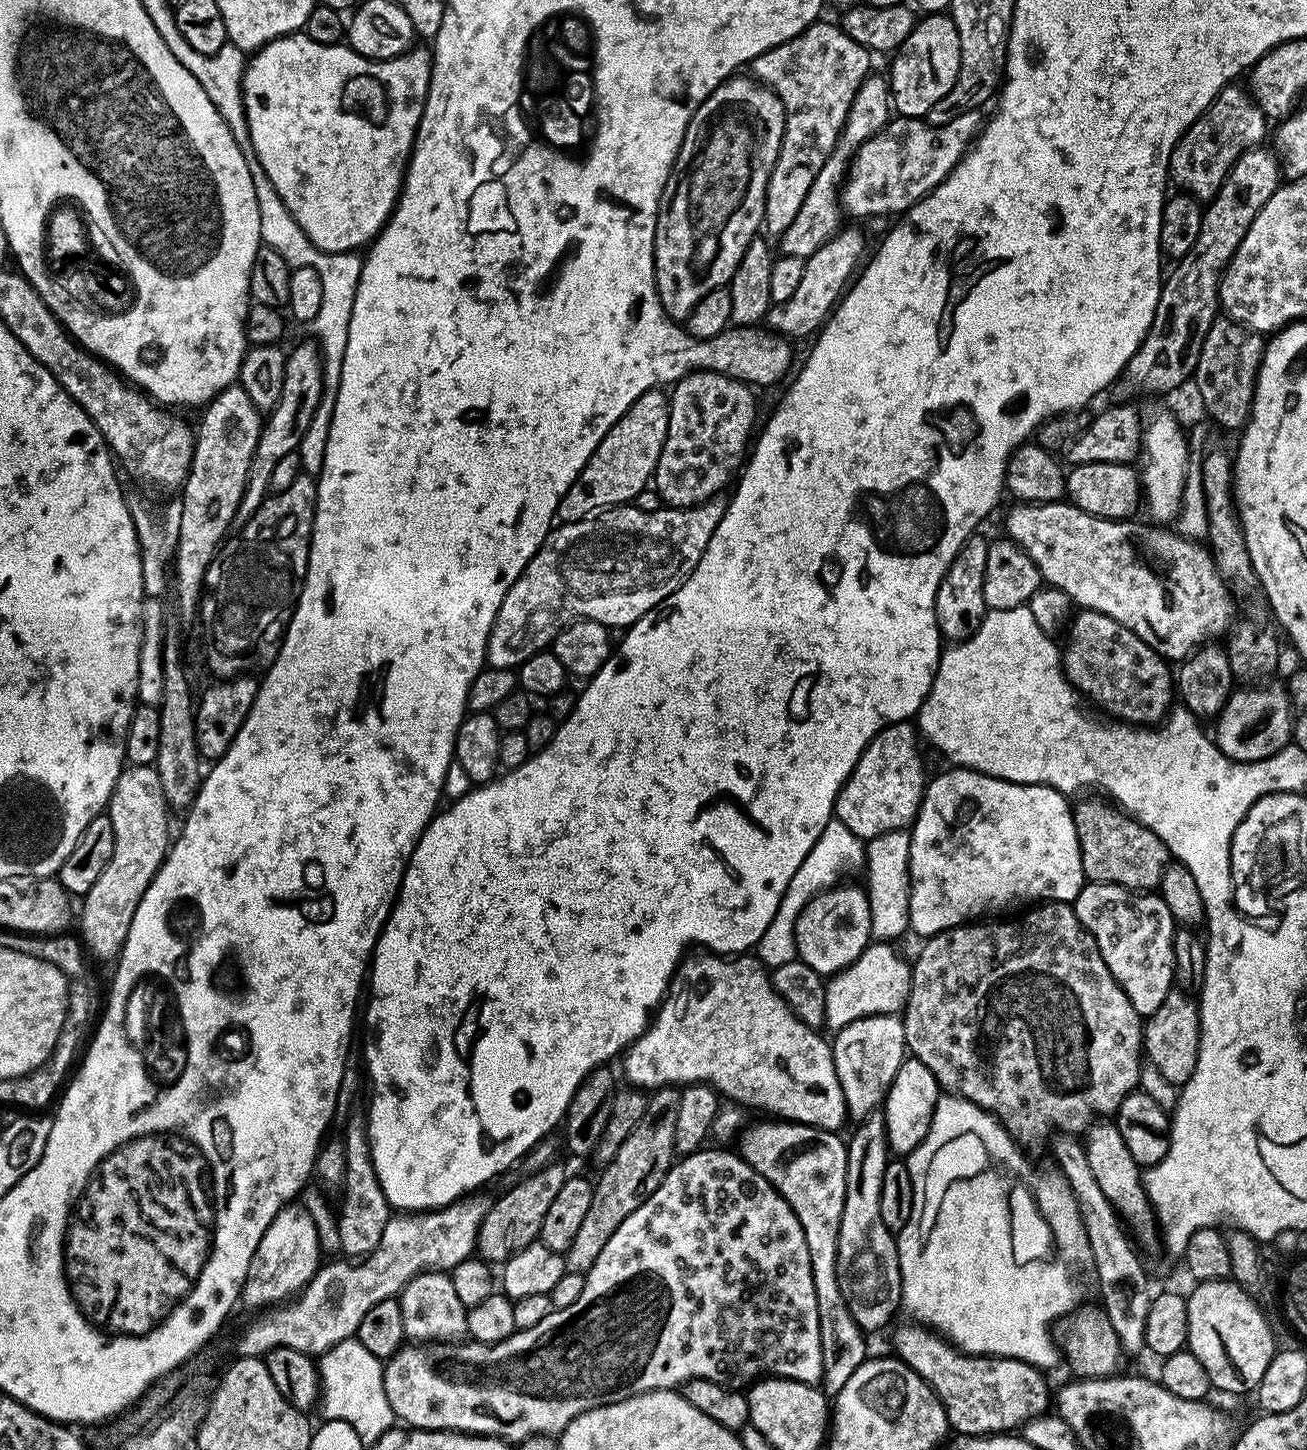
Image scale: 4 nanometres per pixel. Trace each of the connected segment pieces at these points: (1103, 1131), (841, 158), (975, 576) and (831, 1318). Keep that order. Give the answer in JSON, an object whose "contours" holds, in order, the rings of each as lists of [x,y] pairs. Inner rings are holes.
{"contours":[[[[1093,1122],[1086,1129],[1088,1136],[1086,1149],[1090,1162],[1091,1173],[1098,1182],[1106,1198],[1115,1208],[1115,1213],[1122,1221],[1123,1227],[1134,1237],[1135,1243],[1152,1244],[1158,1240],[1158,1225],[1152,1203],[1144,1192],[1142,1168],[1134,1162],[1130,1150],[1126,1150],[1126,1142],[1122,1134],[1112,1122]]],[[[870,74],[858,86],[858,94],[854,94],[854,102],[850,106],[850,114],[846,118],[844,128],[840,132],[838,142],[826,158],[822,170],[818,170],[818,178],[814,178],[814,186],[806,194],[806,202],[802,202],[802,210],[798,210],[794,222],[790,222],[789,229],[778,237],[778,252],[781,256],[797,256],[803,260],[813,256],[826,242],[830,242],[836,237],[836,233],[841,231],[840,216],[842,209],[840,206],[840,189],[844,182],[844,177],[848,174],[848,166],[852,162],[856,151],[874,134],[878,134],[884,129],[885,124],[890,119],[890,84],[876,74]]],[[[973,534],[958,550],[954,562],[946,570],[936,595],[936,625],[945,641],[959,642],[970,636],[984,620],[984,579],[986,578],[986,554],[989,537]]],[[[772,1122],[776,1124],[756,1124],[745,1127],[739,1133],[739,1155],[762,1178],[766,1178],[775,1186],[780,1197],[794,1210],[798,1222],[802,1226],[802,1234],[806,1238],[806,1246],[810,1254],[810,1270],[814,1278],[814,1294],[818,1298],[818,1330],[822,1342],[822,1391],[829,1398],[836,1397],[850,1382],[850,1374],[862,1366],[869,1355],[864,1345],[866,1333],[860,1328],[850,1314],[846,1302],[842,1298],[842,1290],[838,1290],[836,1277],[836,1259],[838,1258],[838,1226],[842,1222],[842,1202],[846,1198],[846,1158],[848,1146],[843,1139],[839,1140],[836,1132],[826,1132],[819,1126],[810,1124],[793,1124],[791,1122]]]]}

